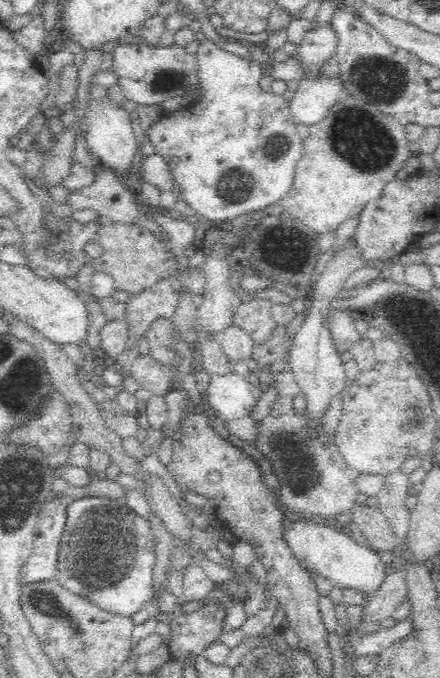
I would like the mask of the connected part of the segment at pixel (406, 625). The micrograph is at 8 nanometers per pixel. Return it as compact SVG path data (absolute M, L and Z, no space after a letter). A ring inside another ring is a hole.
M412 612L400 620L394 628L382 628L378 634L372 634L372 636L366 636L362 640L356 638L350 638L350 642L354 644L354 650L356 650L356 658L360 656L376 656L376 654L382 654L388 646L396 644L396 642L404 642L406 638L410 638L410 634L414 632L414 616Z

